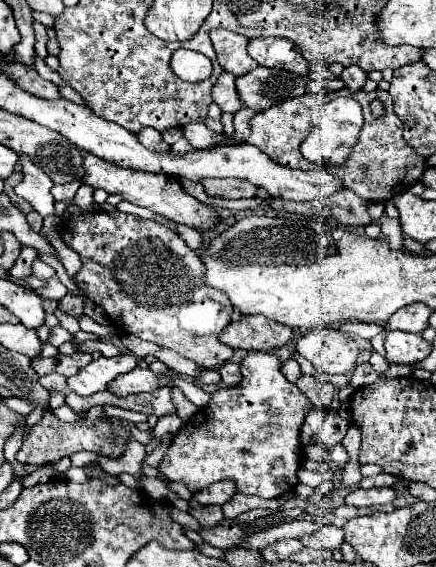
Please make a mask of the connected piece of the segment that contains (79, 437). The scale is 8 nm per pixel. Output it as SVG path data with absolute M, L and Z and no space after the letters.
M46 411L42 421L36 423L32 427L30 435L24 437L22 449L18 451L16 459L22 463L28 463L28 465L44 465L44 463L54 463L62 457L70 457L72 453L78 453L78 451L94 451L104 457L118 459L124 455L124 449L126 449L130 437L132 435L124 425L112 423L108 419L96 419L96 421L78 419L74 423L62 423L50 411Z

